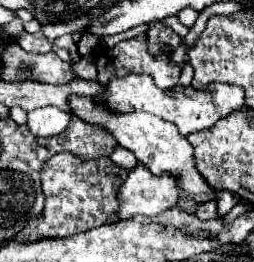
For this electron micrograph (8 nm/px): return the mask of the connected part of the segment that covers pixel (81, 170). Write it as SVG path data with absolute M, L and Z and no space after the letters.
M67 151L53 155L41 169L41 181L43 181L43 193L45 193L43 215L27 223L27 227L19 233L17 239L35 241L35 239L69 237L69 235L99 227L103 223L117 221L115 191L123 185L125 177L127 177L127 171L117 167L109 157L95 159L95 161L81 161Z

